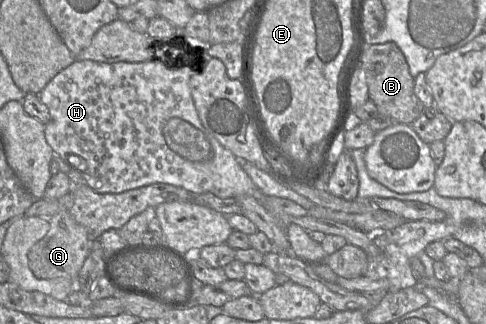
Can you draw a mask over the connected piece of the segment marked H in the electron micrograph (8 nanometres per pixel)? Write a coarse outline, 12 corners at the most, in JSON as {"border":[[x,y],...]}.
{"border":[[191,57],[75,60],[38,94],[84,184],[263,193],[202,125]]}

